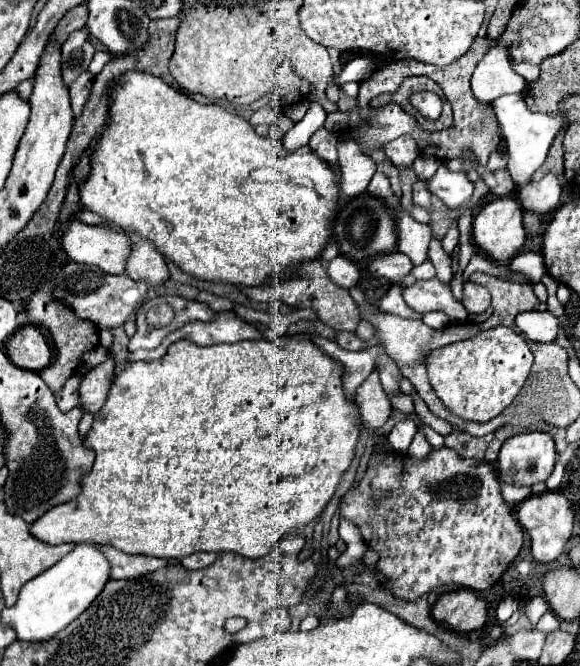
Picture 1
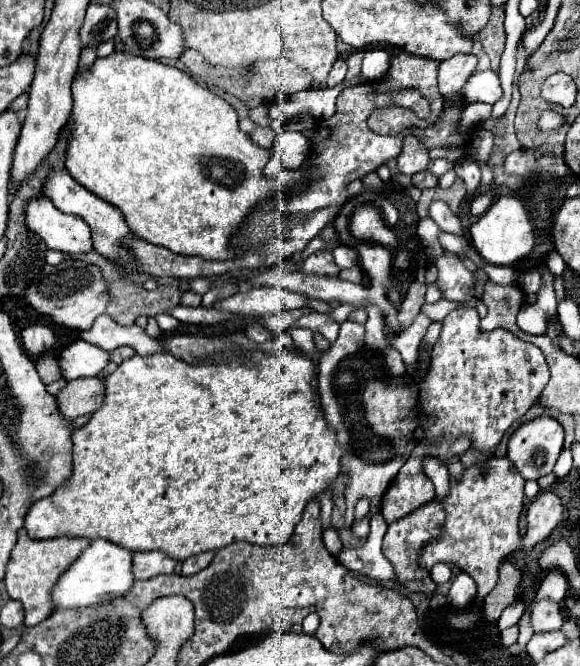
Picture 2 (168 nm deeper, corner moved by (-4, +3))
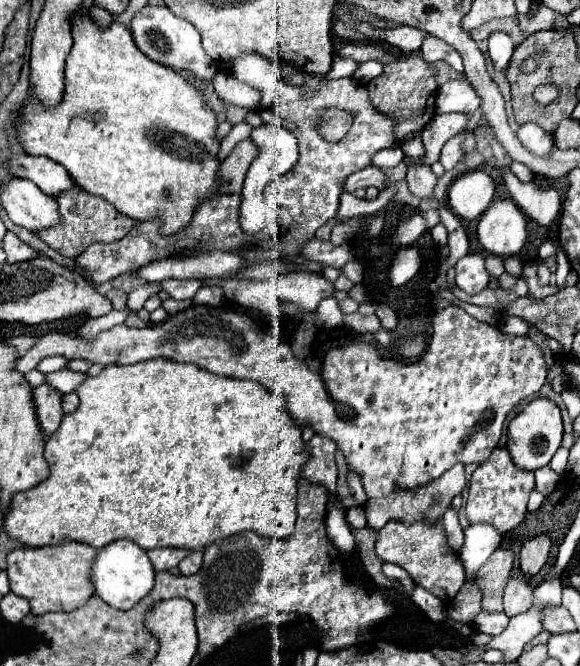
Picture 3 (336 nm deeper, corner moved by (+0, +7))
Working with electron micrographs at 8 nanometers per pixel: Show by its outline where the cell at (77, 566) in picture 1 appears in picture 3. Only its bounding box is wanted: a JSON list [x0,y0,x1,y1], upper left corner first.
[89,541,155,609]

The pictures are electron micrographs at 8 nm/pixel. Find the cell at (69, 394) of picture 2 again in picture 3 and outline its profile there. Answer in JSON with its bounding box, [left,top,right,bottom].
[33,385,65,437]

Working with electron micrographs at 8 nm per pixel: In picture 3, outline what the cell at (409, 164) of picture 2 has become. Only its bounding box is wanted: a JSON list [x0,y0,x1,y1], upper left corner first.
[407,163,437,199]

